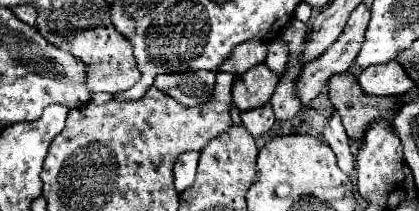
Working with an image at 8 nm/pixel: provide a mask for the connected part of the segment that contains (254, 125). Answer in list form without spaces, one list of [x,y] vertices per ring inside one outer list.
[[[265,104],[261,108],[253,108],[253,110],[247,110],[241,114],[241,120],[243,120],[243,126],[249,130],[249,134],[253,138],[259,138],[263,136],[265,132],[269,132],[275,124],[275,116],[273,116],[273,108],[271,104]]]

